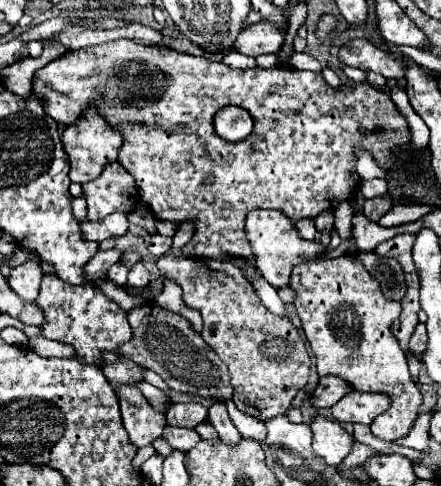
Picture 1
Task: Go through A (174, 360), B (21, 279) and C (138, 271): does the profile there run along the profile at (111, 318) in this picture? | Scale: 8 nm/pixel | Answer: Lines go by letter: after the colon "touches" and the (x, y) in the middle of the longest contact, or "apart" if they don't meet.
A: touches (132, 331)
B: touches (39, 288)
C: apart

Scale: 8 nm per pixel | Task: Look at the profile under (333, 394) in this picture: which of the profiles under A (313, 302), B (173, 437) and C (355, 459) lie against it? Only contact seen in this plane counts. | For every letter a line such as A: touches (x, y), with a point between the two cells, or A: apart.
A: touches (339, 378)
B: apart
C: apart

